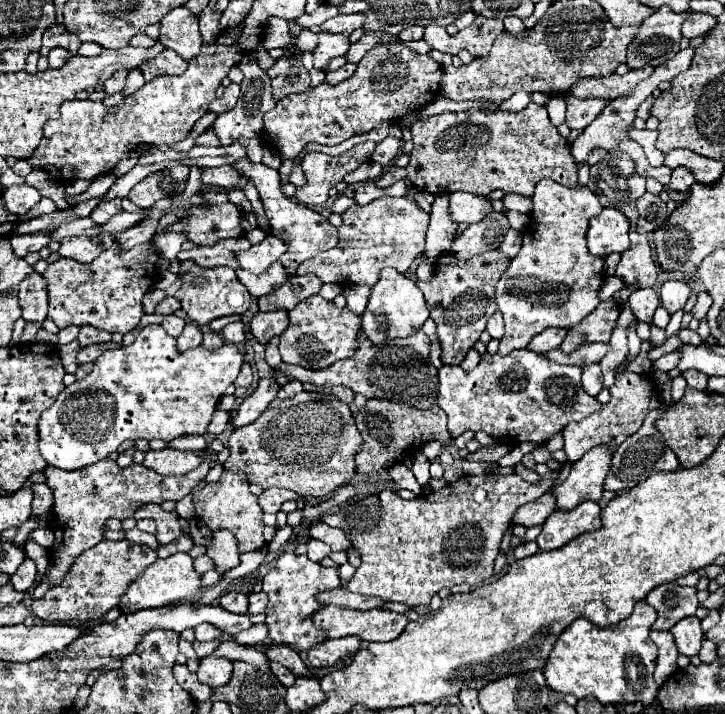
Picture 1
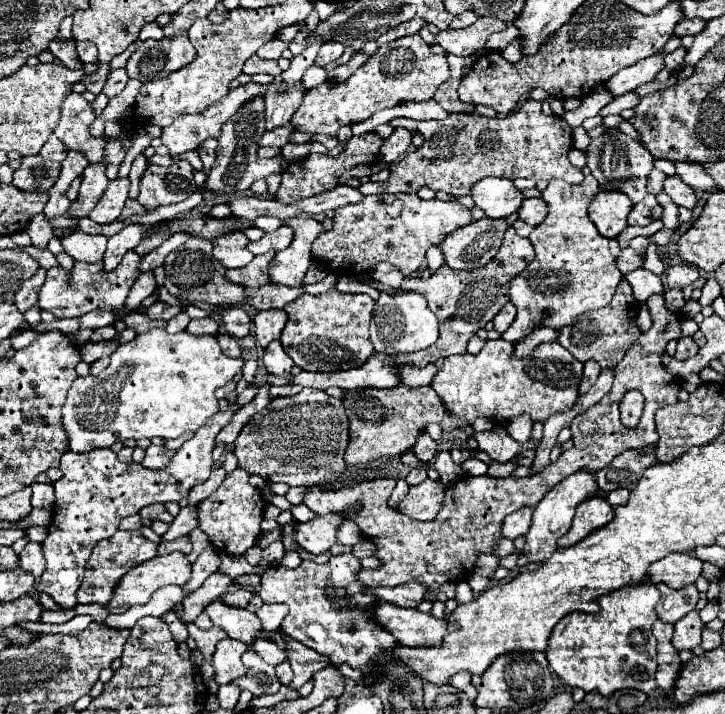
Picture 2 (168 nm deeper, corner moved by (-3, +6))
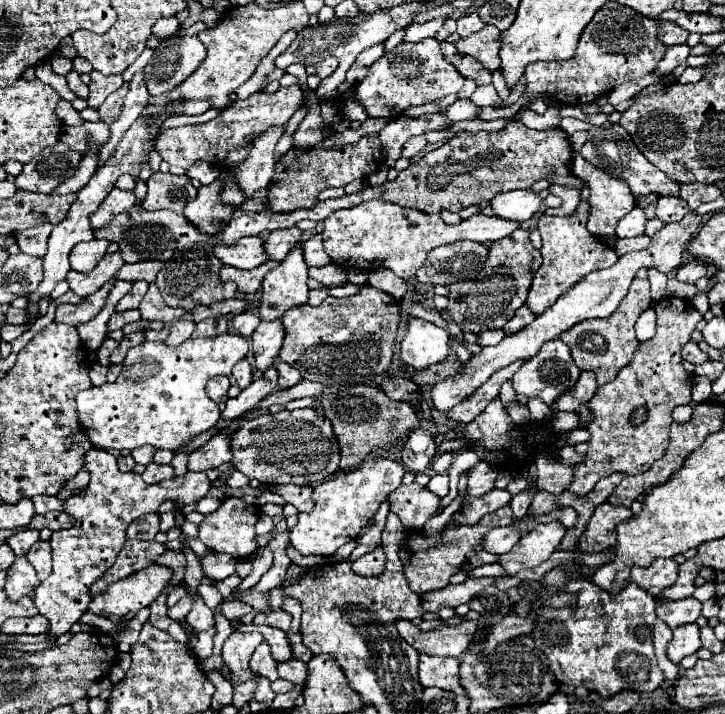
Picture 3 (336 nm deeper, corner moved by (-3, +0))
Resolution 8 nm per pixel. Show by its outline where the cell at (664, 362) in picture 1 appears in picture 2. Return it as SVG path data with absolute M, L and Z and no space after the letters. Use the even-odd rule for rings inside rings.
M691 336L681 338L681 340L677 342L677 352L675 352L675 358L677 358L677 360L691 358L691 356L695 356L695 354L697 354L697 350L699 350L699 346L693 342L693 338L691 338Z

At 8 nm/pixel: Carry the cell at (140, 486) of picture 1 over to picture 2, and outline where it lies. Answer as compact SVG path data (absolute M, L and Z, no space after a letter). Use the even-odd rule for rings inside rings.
M249 384L245 392L239 394L237 404L231 404L229 410L217 412L203 428L195 432L195 436L185 442L177 454L173 456L171 464L161 470L147 470L143 464L137 462L121 462L117 454L111 448L101 448L95 452L85 454L73 454L65 452L61 456L61 470L63 478L59 478L55 486L55 506L53 506L53 520L49 524L49 534L43 542L43 556L47 560L45 572L41 576L41 582L37 584L39 592L49 594L55 598L55 602L63 608L73 608L77 604L75 592L81 584L83 570L87 556L91 554L91 548L95 542L113 536L117 532L119 522L125 516L137 514L143 506L155 504L155 502L179 502L187 498L189 490L195 484L201 484L209 478L213 468L213 448L215 448L215 436L223 426L229 424L233 412L251 402L251 398L257 394L257 388Z

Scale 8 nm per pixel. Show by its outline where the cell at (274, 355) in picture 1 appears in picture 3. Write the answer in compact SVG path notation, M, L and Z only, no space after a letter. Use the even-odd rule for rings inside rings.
M279 358L273 362L275 366L277 366L277 370L279 370L279 388L291 388L291 386L295 386L295 384L299 384L301 382L301 374L299 374L299 370L295 370L293 366L287 366L285 362L281 362Z

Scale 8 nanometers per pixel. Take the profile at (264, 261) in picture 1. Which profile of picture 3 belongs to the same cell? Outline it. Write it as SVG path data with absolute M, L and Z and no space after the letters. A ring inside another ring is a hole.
M293 226L293 228L281 228L281 230L271 232L269 240L265 242L265 250L267 250L267 254L269 254L271 260L279 260L281 262L289 254L289 250L295 244L299 244L301 240L303 240L303 232L297 226Z

